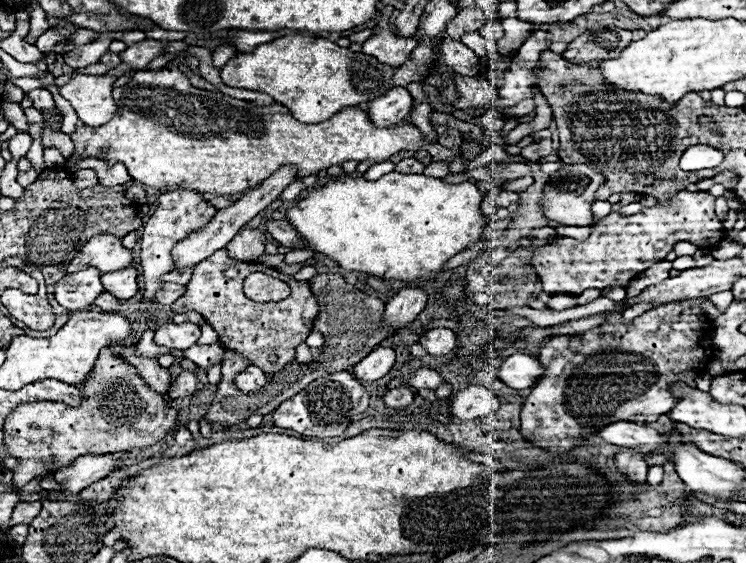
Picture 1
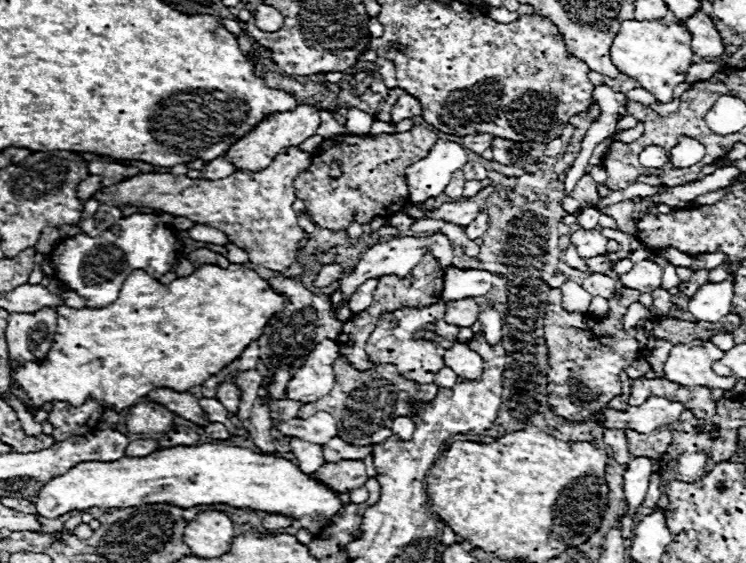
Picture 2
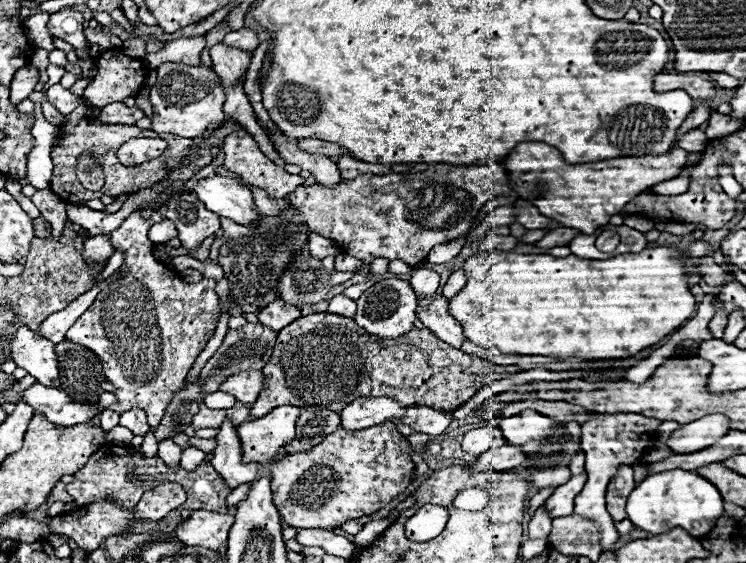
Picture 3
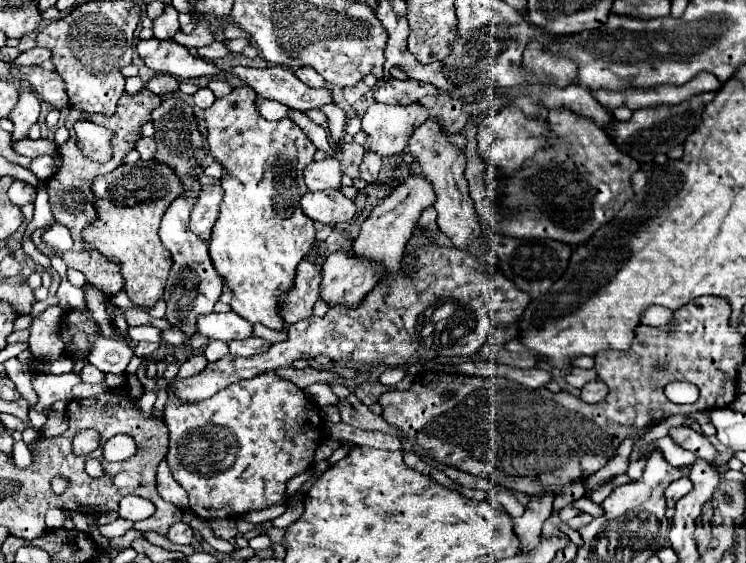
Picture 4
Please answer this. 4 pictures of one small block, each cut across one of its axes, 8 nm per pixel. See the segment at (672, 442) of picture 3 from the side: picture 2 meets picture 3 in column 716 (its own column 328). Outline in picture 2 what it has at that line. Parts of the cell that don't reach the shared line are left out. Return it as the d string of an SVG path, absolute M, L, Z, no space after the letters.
M318 412L308 420L302 420L302 418L292 418L288 422L280 420L276 422L276 428L284 436L294 436L314 444L324 444L324 440L330 440L332 436L338 434L336 422L328 412Z

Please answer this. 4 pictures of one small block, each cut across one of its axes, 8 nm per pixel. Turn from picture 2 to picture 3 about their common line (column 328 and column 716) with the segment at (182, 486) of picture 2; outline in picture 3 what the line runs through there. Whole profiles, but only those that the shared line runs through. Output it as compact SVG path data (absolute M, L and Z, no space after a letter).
M666 470L644 478L634 488L632 496L628 496L626 512L636 528L650 534L662 534L670 528L680 526L690 536L698 538L708 534L716 526L716 520L722 514L722 496L714 484L710 484L702 476L696 476L694 472Z

